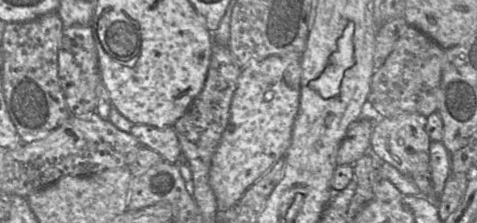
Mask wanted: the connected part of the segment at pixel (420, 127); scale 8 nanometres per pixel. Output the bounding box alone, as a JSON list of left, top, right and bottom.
[370,113,429,176]

